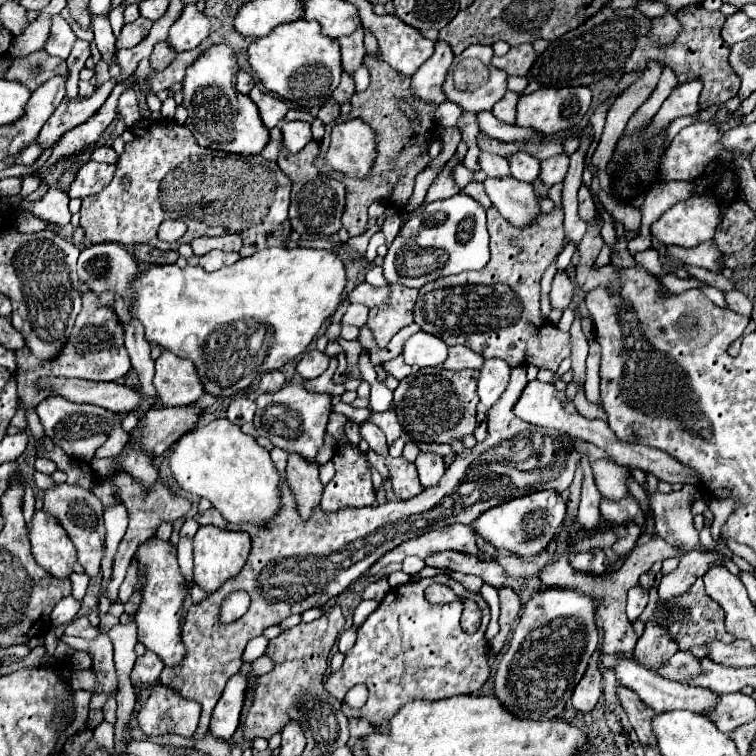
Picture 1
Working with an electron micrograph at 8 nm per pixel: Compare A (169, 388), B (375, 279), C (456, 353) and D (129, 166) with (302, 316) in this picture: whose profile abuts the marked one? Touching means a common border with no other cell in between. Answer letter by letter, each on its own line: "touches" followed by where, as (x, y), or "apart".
A: touches (193, 365)
B: apart
C: apart
D: touches (269, 247)

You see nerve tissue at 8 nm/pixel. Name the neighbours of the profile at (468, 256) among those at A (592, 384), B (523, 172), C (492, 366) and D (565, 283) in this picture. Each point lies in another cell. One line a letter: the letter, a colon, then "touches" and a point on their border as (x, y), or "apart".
A: apart
B: apart
C: apart
D: apart

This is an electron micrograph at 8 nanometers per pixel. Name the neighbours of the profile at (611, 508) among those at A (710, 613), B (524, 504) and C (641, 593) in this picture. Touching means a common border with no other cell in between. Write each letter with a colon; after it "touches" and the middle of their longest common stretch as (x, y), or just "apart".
A: apart
B: apart
C: apart

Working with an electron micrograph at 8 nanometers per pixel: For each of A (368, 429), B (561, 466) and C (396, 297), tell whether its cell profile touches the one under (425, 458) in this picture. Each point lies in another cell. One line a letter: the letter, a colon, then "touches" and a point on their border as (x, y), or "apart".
A: apart
B: touches (438, 481)
C: apart

